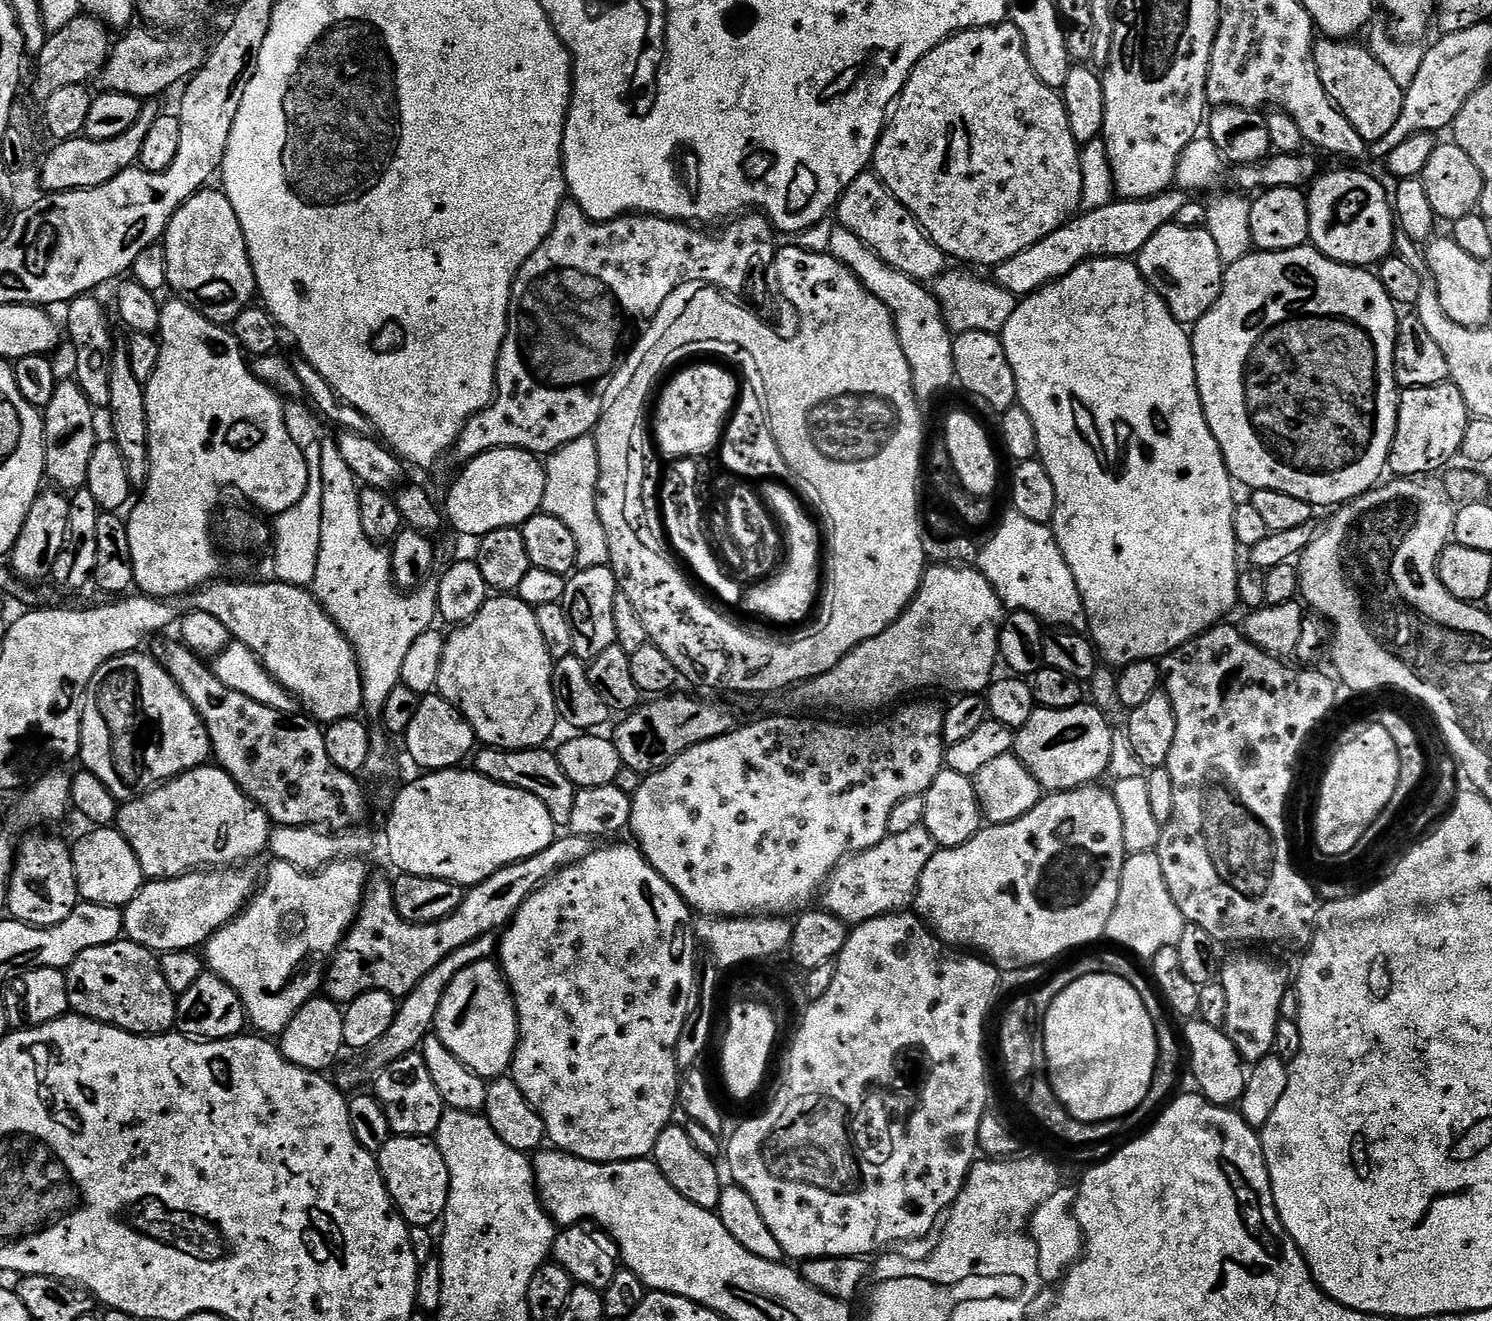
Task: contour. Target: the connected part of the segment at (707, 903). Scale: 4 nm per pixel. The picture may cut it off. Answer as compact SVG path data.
M908 704L905 708L897 710L893 716L888 716L885 720L876 720L873 724L835 724L832 720L811 720L808 716L768 716L765 720L756 720L753 724L741 723L732 732L722 734L718 738L710 738L706 742L698 742L694 746L687 748L682 754L678 754L678 758L674 758L674 762L667 764L665 768L659 768L656 772L649 772L643 777L641 785L638 786L636 793L632 794L632 822L630 832L636 835L634 839L635 847L639 848L641 854L650 862L650 866L654 866L654 870L658 870L658 874L662 874L662 878L666 878L666 882L670 882L670 886L674 886L677 894L688 903L688 907L697 913L711 916L713 918L735 918L738 916L751 916L753 914L788 914L784 912L795 913L797 910L803 909L812 900L812 895L819 893L827 884L832 871L840 865L840 861L846 856L853 855L857 852L865 852L874 846L878 846L878 842L882 842L888 835L888 823L890 822L890 810L894 810L894 806L898 806L898 802L902 802L902 798L910 798L911 796L923 796L927 792L928 787L934 782L934 778L938 778L938 774L945 767L944 754L946 745L944 742L944 714L945 709L939 708L936 704Z

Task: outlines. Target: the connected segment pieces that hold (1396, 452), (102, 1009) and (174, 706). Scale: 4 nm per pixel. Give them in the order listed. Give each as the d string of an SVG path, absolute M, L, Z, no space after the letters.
M1454 383L1403 389L1387 471L1396 478L1424 478L1436 474L1443 464L1461 455L1460 447L1462 438L1466 438L1469 419L1466 398L1462 398L1462 390Z
M121 938L106 946L94 946L82 954L67 968L68 1006L77 1016L87 1016L100 1024L113 1024L125 1032L134 1032L137 1036L159 1036L167 1033L176 1023L177 993L166 986L162 978L160 961L157 953L143 948L130 939Z
M139 651L127 656L110 658L90 679L84 689L84 699L80 710L80 755L79 763L87 771L93 772L115 796L117 801L135 800L146 792L176 777L209 763L212 743L203 720L196 713L196 707L188 701L186 694L170 678L160 661L151 655L140 656Z

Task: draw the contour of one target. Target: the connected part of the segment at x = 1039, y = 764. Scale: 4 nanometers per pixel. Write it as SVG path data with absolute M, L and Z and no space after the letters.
M1085 702L1074 706L1070 710L1050 710L1049 708L1037 707L1036 711L1030 714L1030 718L1014 736L1014 755L1024 764L1026 770L1039 782L1040 787L1045 793L1051 794L1054 792L1069 792L1075 788L1082 788L1085 786L1092 786L1097 783L1096 780L1108 768L1108 763L1112 760L1112 728L1108 725L1109 717L1101 712L1099 708L1093 706L1091 703Z

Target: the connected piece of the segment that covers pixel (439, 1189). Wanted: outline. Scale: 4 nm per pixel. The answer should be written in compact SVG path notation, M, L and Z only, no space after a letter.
M393 1135L382 1146L378 1154L380 1173L388 1187L388 1193L395 1204L397 1212L408 1221L412 1228L431 1229L432 1223L439 1221L446 1210L446 1202L450 1194L450 1174L446 1166L446 1158L438 1150L438 1146L431 1139L422 1136L397 1136Z

